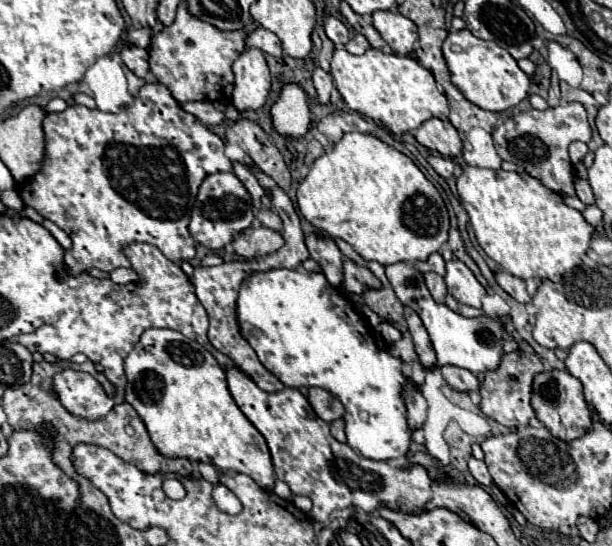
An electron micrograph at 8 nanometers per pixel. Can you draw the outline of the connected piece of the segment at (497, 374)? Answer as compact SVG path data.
M515 350L511 354L503 354L497 370L487 370L485 380L481 384L481 402L479 408L487 418L507 426L507 428L521 428L527 426L529 420L535 416L529 400L531 400L531 382L535 374L543 372L543 364L535 352Z

